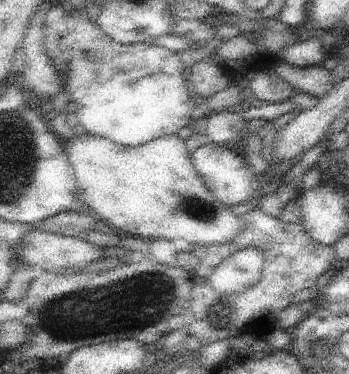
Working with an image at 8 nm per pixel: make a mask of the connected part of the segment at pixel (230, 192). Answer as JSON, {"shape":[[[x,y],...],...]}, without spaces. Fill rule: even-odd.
{"shape":[[[209,141],[192,152],[192,159],[209,192],[225,206],[247,202],[259,192],[263,177],[255,175],[245,158],[225,145]]]}

